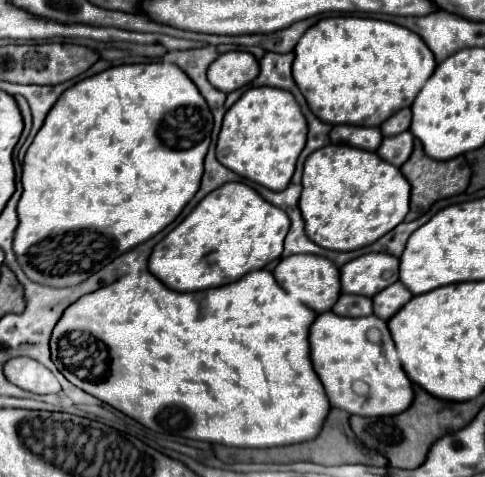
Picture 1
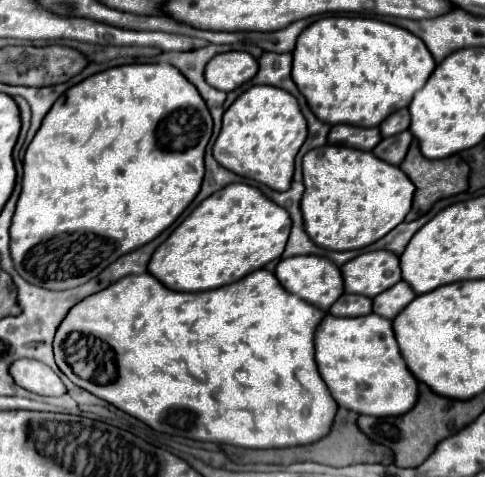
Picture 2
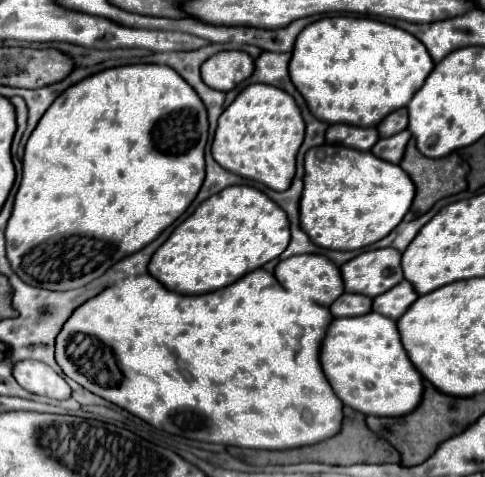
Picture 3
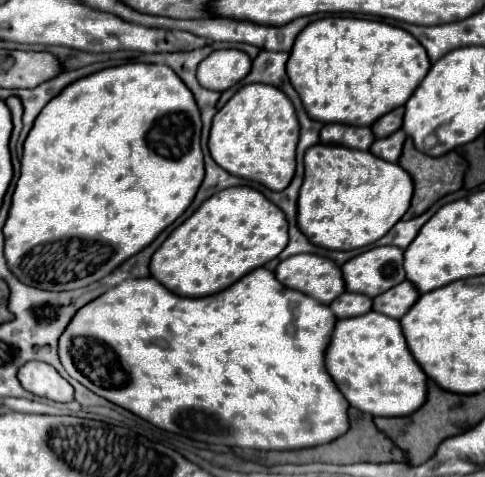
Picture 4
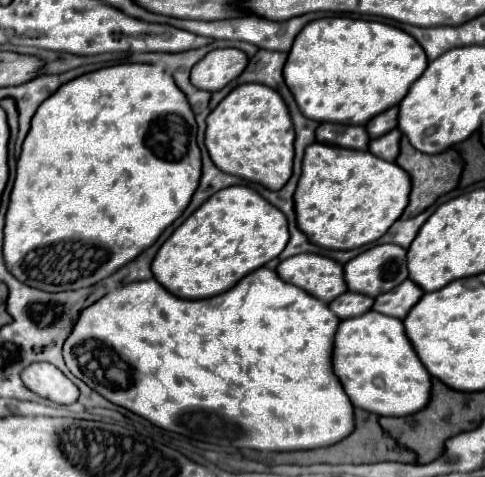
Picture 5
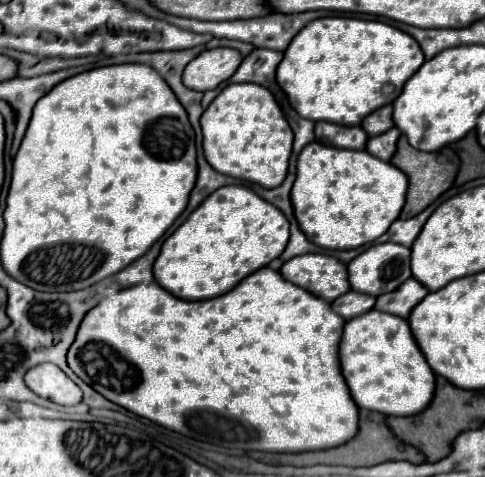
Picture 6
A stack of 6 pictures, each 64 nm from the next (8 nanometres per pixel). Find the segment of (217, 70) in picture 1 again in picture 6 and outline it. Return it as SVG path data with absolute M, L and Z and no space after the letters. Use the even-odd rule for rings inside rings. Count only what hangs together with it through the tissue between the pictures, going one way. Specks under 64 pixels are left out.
M214 48L206 50L198 56L198 60L192 60L188 68L184 70L184 84L192 90L214 90L224 80L228 80L240 66L242 54L232 48Z

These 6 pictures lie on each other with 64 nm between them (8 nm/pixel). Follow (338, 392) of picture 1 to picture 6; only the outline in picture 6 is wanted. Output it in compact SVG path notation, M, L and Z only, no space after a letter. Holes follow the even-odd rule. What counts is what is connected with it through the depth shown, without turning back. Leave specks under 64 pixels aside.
M370 310L364 316L346 320L338 354L340 372L358 408L374 410L384 416L414 416L420 414L434 396L436 376L418 350L408 322L400 316Z

